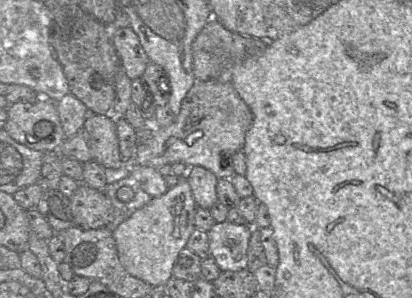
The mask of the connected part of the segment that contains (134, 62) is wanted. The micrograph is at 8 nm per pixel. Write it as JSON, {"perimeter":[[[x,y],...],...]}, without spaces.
{"perimeter":[[[130,26],[112,29],[112,43],[127,77],[130,80],[141,78],[151,62],[134,30]]]}

